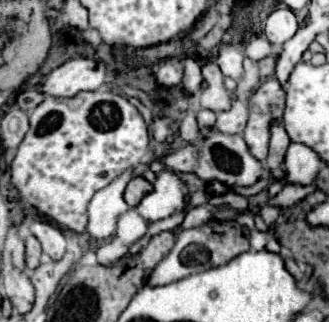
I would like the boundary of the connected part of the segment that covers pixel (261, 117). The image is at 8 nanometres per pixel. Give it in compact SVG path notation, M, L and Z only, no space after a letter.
M276 79L264 83L250 99L250 117L248 127L244 129L244 139L250 153L260 161L268 155L268 127L272 121L282 119L284 101L286 91Z

